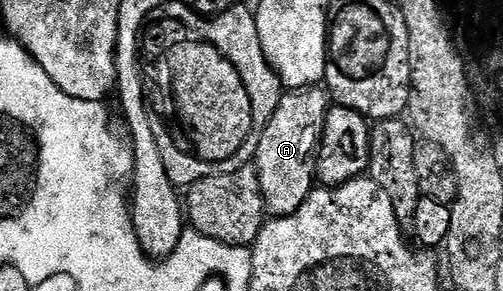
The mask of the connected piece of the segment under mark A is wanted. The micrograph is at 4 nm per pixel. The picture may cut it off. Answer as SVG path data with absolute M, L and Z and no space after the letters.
M326 87L284 91L277 114L269 118L269 126L265 126L265 134L261 134L261 146L253 165L259 175L263 207L268 217L293 214L316 187L317 149L321 144L327 112L332 107L333 100Z

